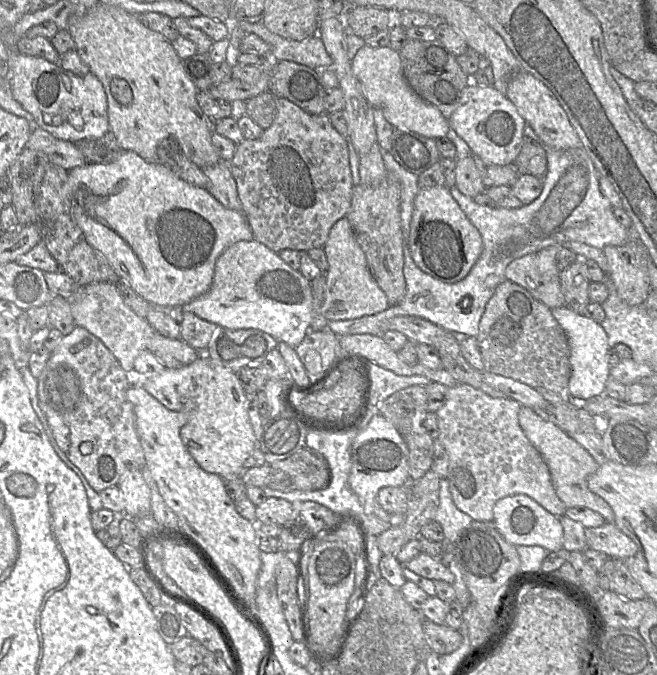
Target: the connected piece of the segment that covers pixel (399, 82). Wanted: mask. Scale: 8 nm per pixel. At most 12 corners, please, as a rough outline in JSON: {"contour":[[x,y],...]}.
{"contour":[[398,52],[351,60],[372,108],[394,128],[438,139],[449,121],[403,75]]}

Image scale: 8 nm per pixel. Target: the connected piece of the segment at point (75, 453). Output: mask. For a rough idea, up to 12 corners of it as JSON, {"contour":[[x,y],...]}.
{"contour":[[76,326],[36,380],[56,445],[97,493],[145,456],[123,370]]}

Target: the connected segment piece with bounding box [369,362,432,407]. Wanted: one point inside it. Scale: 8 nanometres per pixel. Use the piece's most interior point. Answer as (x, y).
(384, 383)

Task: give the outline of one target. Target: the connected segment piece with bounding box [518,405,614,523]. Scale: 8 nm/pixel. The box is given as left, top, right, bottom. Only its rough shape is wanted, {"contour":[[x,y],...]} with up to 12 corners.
{"contour":[[522,405],[524,434],[548,465],[566,507],[586,507],[614,523],[590,491],[599,467],[570,435]]}

